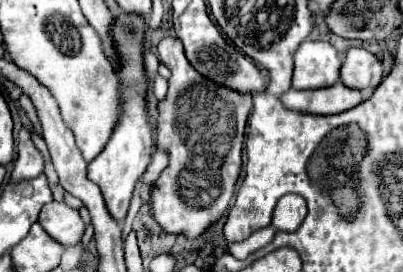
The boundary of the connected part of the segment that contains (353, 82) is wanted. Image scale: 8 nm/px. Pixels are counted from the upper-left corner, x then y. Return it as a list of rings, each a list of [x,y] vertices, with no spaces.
[[[352,46],[346,52],[344,64],[340,68],[340,80],[348,88],[364,90],[364,88],[378,88],[382,82],[382,62],[368,50]]]

